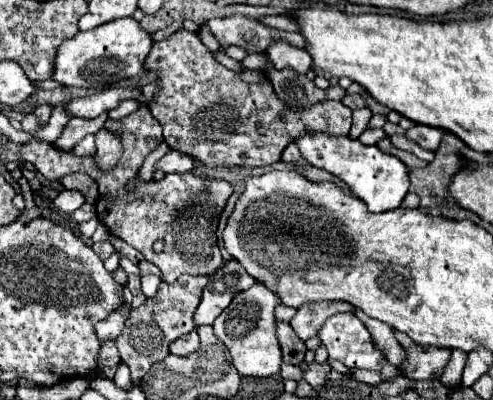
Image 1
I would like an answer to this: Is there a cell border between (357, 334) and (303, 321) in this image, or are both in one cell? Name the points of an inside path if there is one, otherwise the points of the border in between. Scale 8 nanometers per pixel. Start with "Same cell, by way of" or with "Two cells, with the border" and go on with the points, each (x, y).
Two cells, with the border (317, 335), (322, 324), (330, 316), (339, 313), (355, 314)

